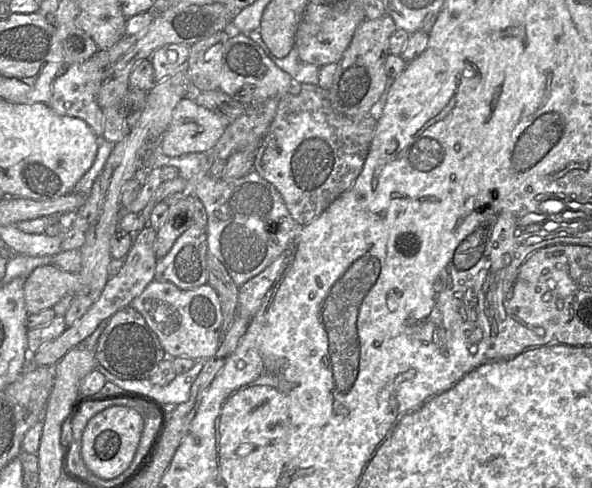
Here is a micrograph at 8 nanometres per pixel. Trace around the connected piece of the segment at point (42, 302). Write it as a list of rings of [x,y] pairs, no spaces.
[[[53,265],[37,267],[25,280],[24,300],[28,314],[53,308],[65,295],[88,294],[89,288],[78,274]]]

